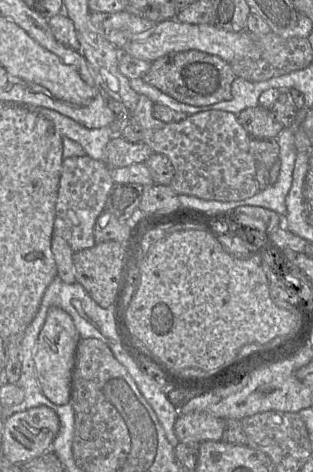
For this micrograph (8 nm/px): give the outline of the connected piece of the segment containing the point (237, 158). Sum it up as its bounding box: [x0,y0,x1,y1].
[132,95,259,201]

